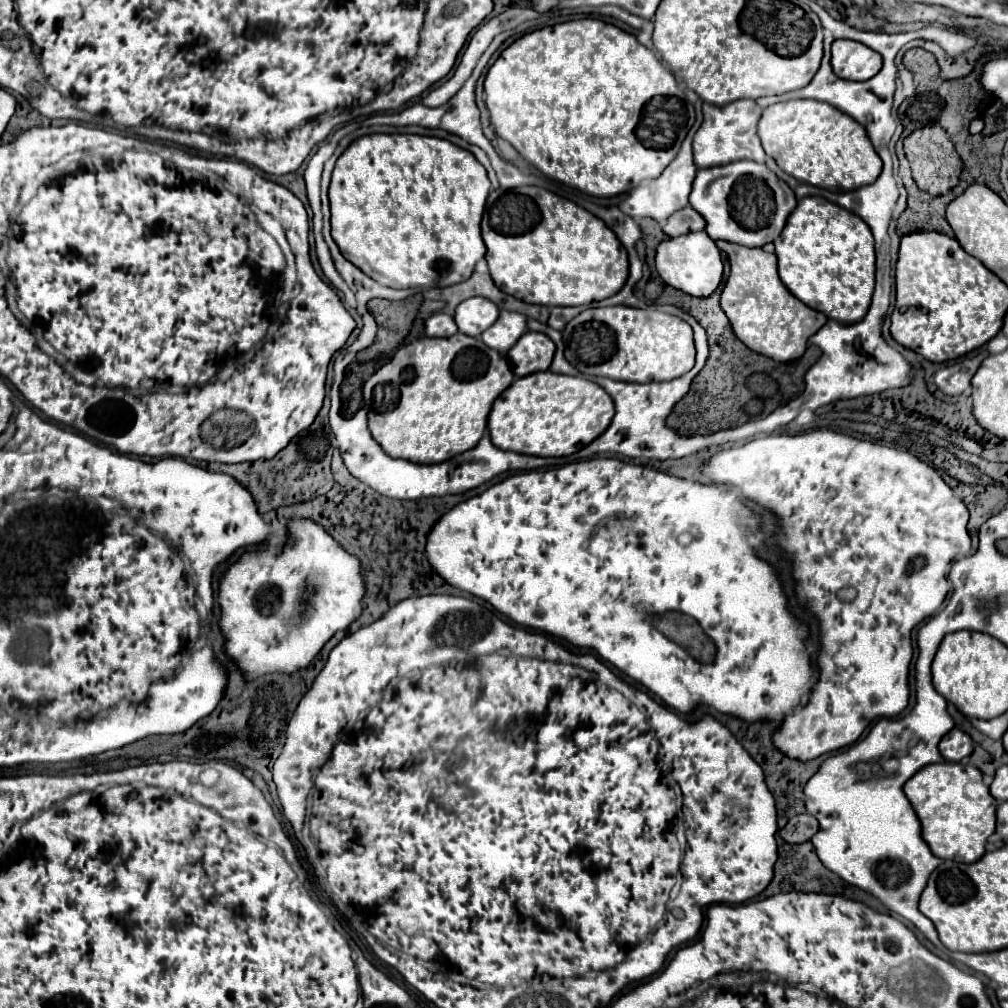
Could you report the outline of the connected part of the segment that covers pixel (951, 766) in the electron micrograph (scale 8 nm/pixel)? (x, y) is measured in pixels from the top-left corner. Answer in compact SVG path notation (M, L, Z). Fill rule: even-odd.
M947 761L927 765L917 771L903 789L921 821L923 839L935 857L973 863L985 853L987 837L995 831L997 801L985 787L983 775L977 767Z

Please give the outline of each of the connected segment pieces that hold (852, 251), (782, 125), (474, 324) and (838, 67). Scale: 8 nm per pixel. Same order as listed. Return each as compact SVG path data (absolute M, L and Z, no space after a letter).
M803 197L799 199L793 215L787 219L783 233L775 241L775 255L779 259L781 281L799 301L817 311L823 311L829 319L835 319L839 323L861 321L869 309L875 287L875 251L873 235L859 215L853 215L821 197Z
M787 101L763 109L759 139L769 157L797 181L829 191L855 191L881 175L881 159L875 153L865 129L823 101Z
M471 297L463 301L455 311L455 323L459 331L471 337L481 335L487 327L493 325L493 321L497 321L497 317L497 305L485 297Z
M837 39L833 41L831 53L833 53L831 57L833 71L841 79L867 81L881 69L881 55L859 41Z

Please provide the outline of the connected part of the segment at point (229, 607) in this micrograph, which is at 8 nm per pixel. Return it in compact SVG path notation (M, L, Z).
M293 517L287 523L287 541L281 553L271 553L269 549L247 551L231 563L219 579L219 631L225 637L225 653L235 661L249 683L273 671L293 675L307 669L335 631L349 627L361 615L363 597L365 581L361 561L355 555L349 555L349 551L345 551L325 527L319 527L317 521L309 517Z

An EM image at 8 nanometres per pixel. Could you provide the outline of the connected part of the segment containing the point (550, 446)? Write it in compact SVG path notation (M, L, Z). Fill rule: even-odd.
M539 371L515 379L507 391L497 397L487 419L487 429L493 445L505 451L563 457L597 439L597 435L609 427L613 411L613 399L609 399L609 393L597 383L583 377Z

